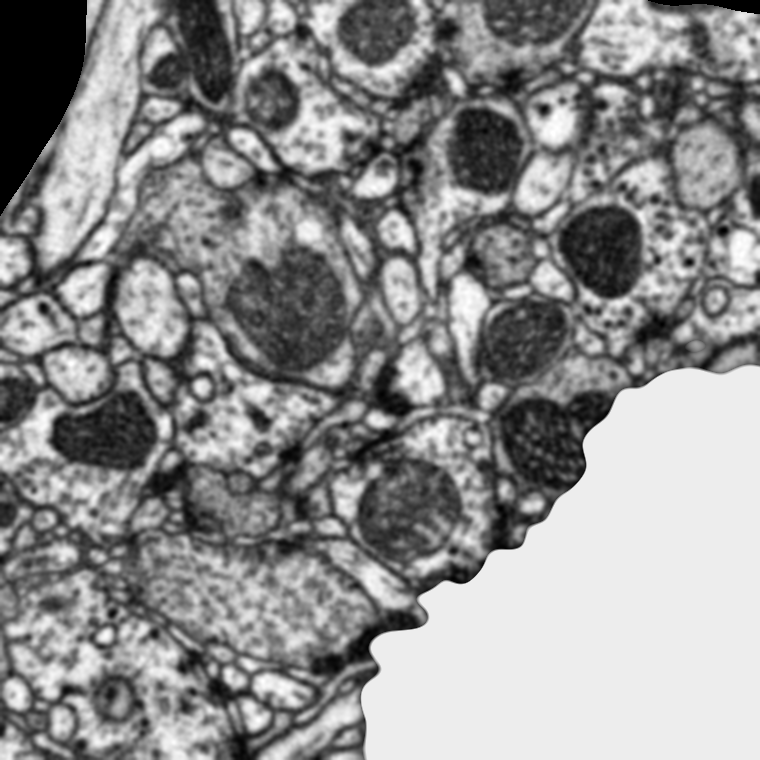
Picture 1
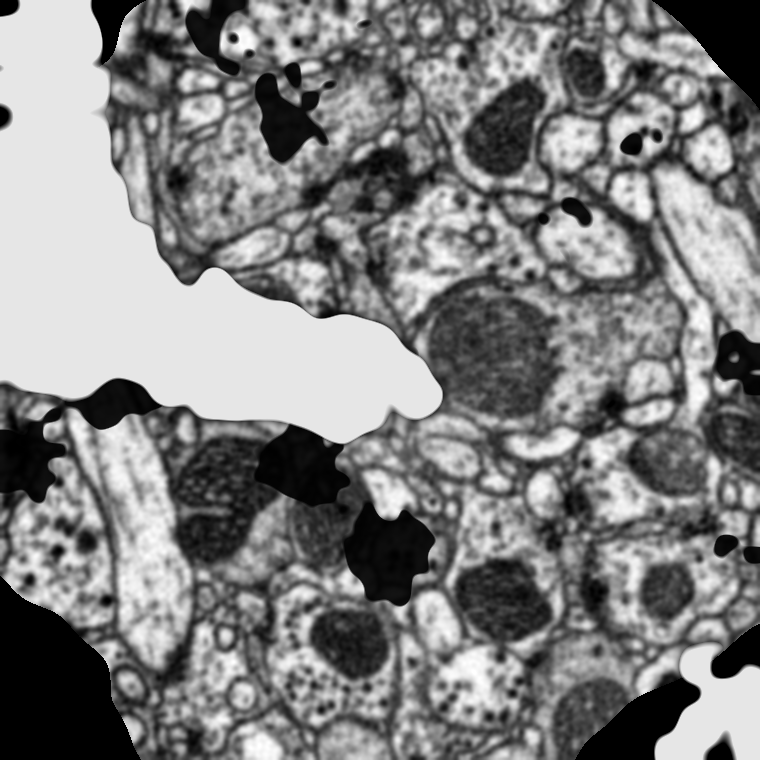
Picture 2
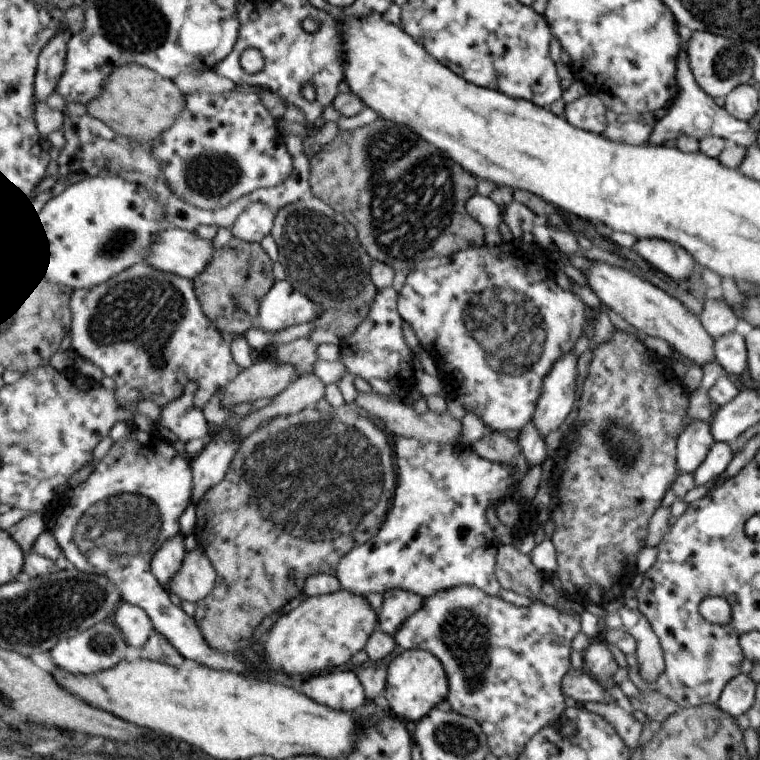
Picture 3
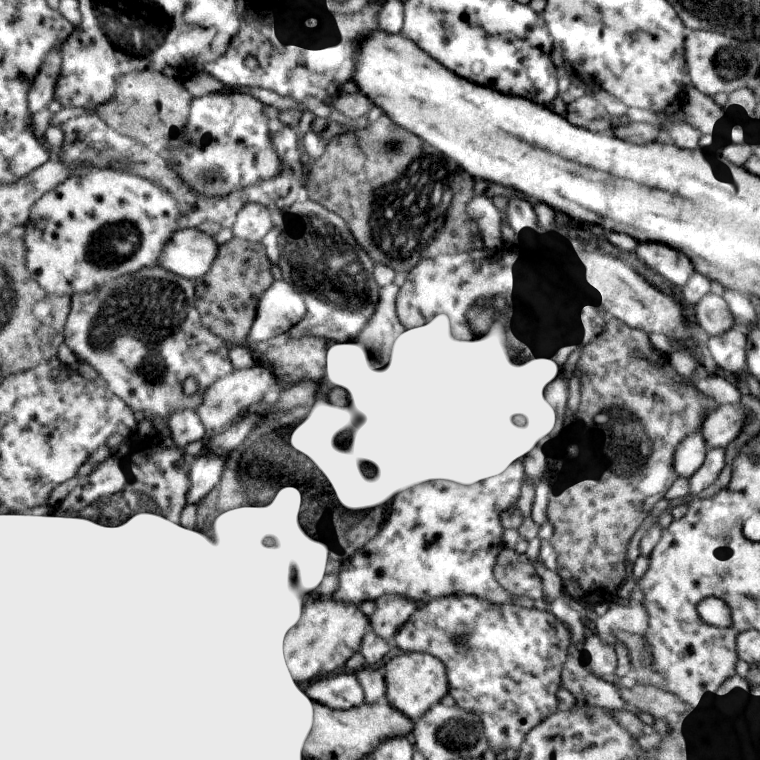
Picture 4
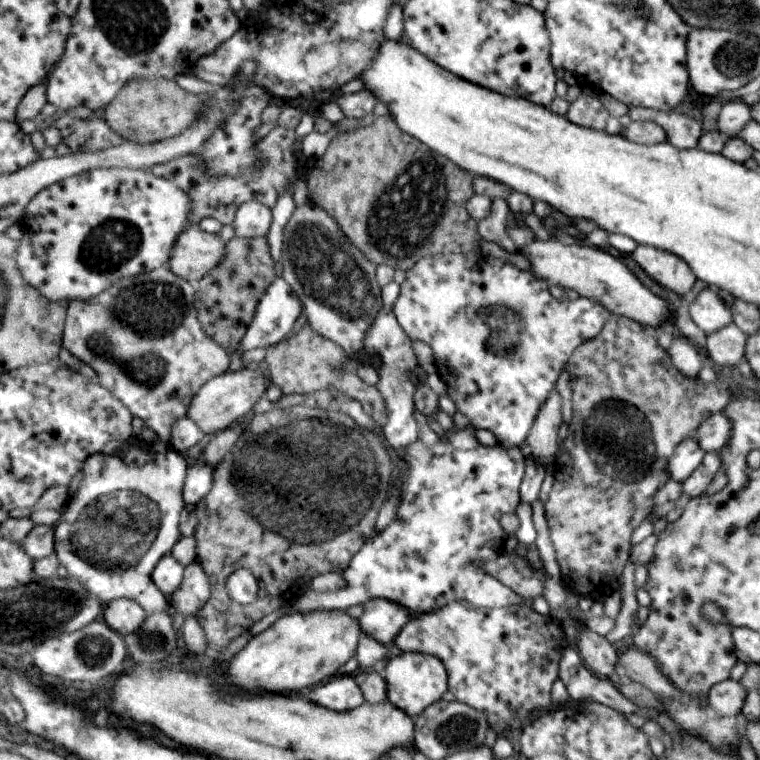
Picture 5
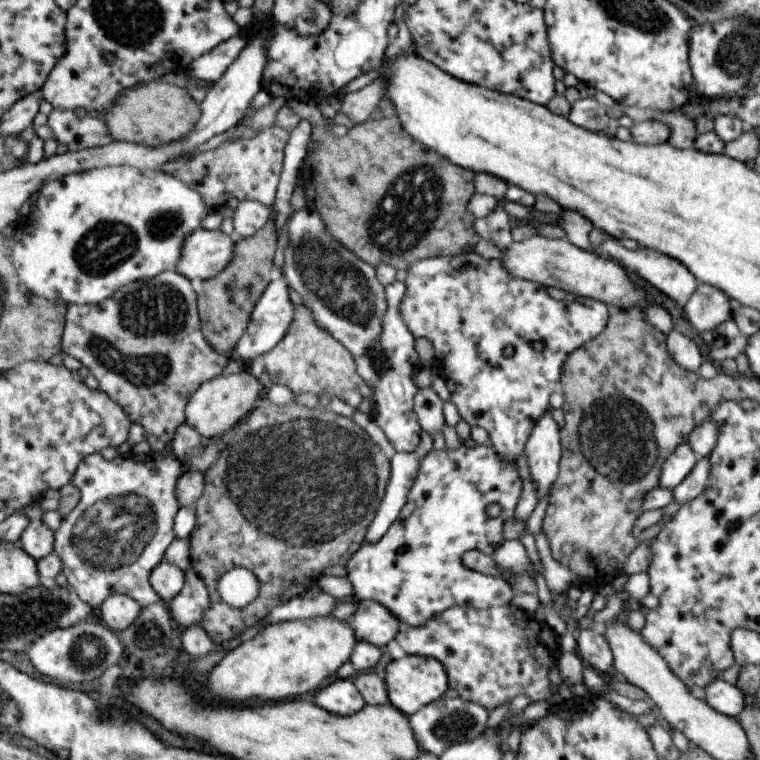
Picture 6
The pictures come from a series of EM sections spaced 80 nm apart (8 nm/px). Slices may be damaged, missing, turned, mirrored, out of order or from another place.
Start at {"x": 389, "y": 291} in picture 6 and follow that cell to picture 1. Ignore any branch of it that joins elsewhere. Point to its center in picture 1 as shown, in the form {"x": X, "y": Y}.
{"x": 415, "y": 378}

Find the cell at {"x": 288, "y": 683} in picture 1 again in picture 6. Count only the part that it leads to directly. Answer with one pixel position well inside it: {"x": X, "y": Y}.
{"x": 680, "y": 464}

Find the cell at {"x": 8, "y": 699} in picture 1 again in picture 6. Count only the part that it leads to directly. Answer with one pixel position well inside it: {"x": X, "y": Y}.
{"x": 722, "y": 696}

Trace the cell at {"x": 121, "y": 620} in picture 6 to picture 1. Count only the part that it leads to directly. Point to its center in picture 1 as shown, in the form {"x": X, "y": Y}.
{"x": 155, "y": 111}

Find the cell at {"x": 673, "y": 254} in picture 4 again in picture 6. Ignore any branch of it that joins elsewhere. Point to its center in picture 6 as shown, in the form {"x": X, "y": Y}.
{"x": 670, "y": 278}

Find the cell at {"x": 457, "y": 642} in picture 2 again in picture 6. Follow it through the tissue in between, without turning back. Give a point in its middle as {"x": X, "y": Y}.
{"x": 207, "y": 253}

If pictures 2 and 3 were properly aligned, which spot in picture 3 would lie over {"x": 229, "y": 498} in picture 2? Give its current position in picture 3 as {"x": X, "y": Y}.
{"x": 402, "y": 190}

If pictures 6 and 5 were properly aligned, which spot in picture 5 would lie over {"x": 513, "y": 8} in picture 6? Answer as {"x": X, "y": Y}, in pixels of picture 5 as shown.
{"x": 513, "y": 8}

